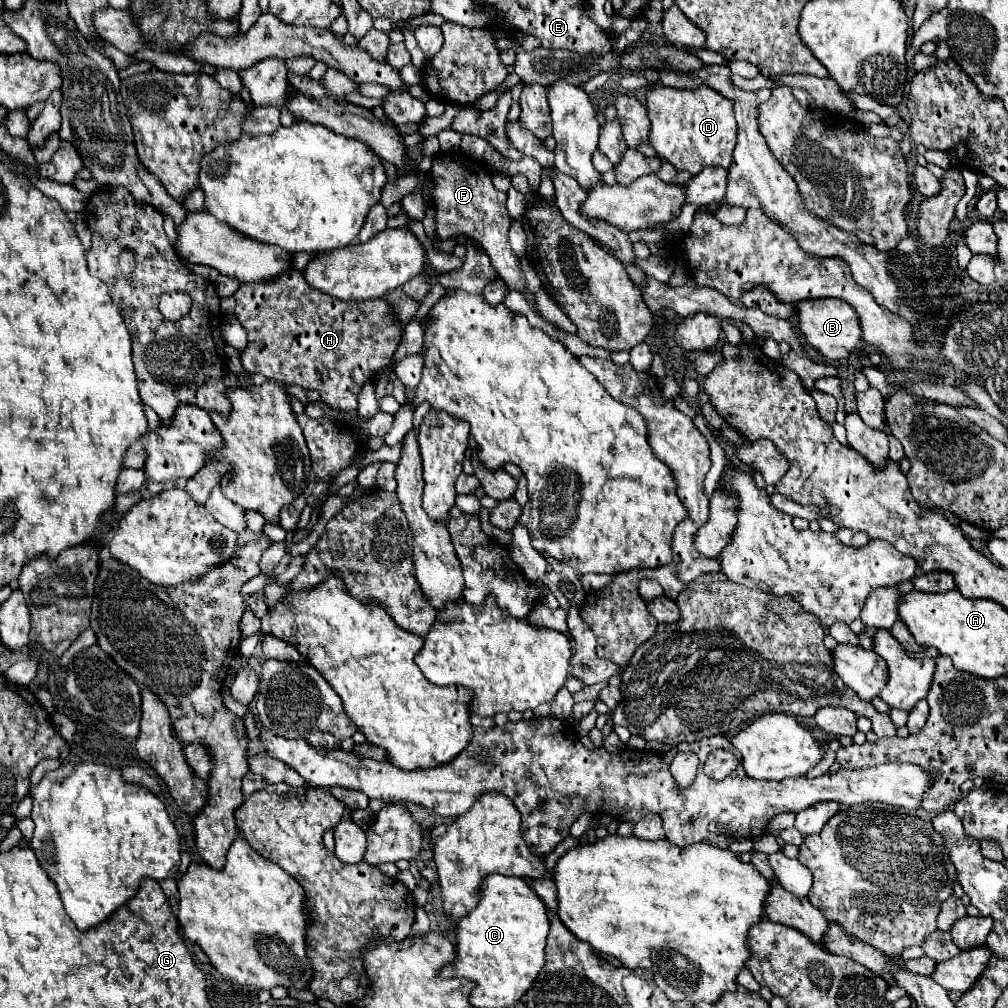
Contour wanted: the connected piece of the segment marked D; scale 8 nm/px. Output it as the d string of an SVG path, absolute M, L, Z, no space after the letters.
M654 84L646 92L646 110L650 120L650 144L656 154L668 160L678 172L688 170L690 174L698 174L706 166L722 166L728 168L732 164L732 150L736 146L736 120L732 102L722 94L710 90L708 86L700 86L696 90L678 90L664 84Z

